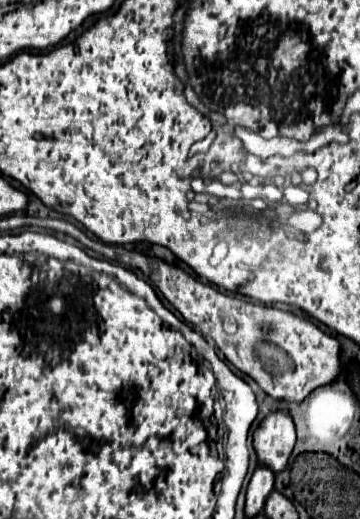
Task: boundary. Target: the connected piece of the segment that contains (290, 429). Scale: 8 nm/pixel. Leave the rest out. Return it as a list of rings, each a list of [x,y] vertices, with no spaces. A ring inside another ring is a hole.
[[[283,412],[269,414],[253,434],[257,462],[279,474],[287,468],[295,444],[295,426],[291,416]]]

